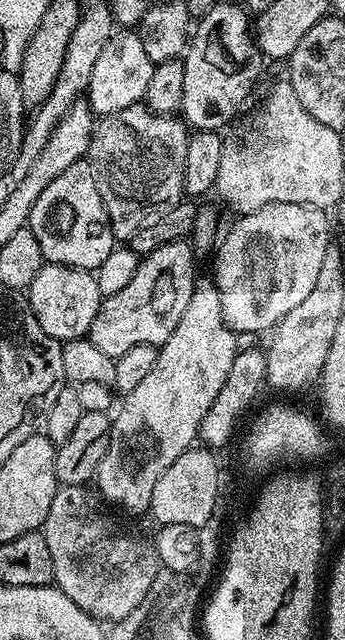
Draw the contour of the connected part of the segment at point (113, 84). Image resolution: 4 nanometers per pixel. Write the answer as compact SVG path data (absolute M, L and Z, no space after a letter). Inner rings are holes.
M116 32L113 34L108 44L104 44L96 65L92 67L92 80L88 87L91 110L95 115L105 116L112 112L120 112L129 106L139 105L145 99L148 80L152 80L155 65L155 62L148 60L148 52L144 52L141 33Z

